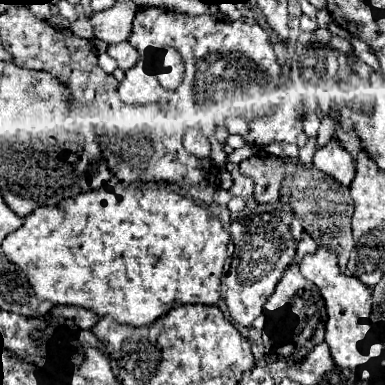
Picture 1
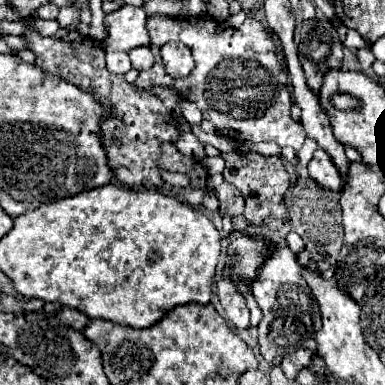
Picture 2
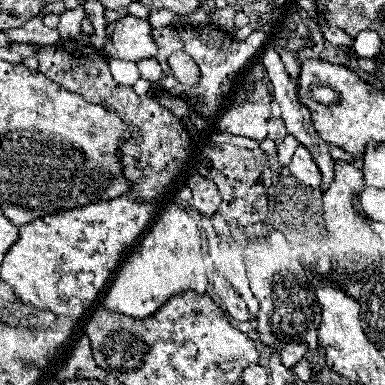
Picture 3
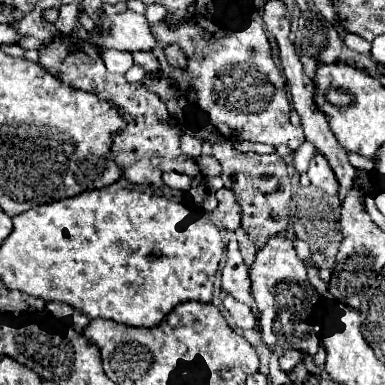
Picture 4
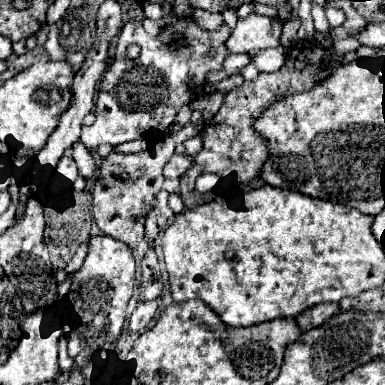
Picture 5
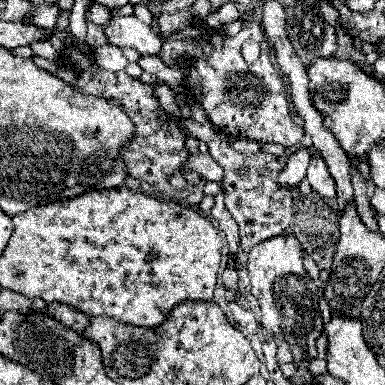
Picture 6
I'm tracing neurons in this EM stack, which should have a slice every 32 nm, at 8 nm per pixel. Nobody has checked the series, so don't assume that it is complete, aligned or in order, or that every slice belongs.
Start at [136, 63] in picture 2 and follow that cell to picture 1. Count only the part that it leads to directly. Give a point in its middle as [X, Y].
[127, 56]

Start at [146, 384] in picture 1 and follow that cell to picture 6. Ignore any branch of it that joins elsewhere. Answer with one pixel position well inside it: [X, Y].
[186, 374]

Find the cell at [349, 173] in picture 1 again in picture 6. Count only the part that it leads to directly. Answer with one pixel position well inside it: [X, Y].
[322, 182]

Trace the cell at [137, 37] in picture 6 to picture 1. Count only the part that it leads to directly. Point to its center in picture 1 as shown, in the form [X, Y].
[114, 26]

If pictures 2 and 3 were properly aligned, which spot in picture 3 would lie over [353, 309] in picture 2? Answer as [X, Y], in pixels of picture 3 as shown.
[353, 303]

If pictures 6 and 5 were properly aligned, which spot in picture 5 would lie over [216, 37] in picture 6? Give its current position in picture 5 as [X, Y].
[168, 37]

